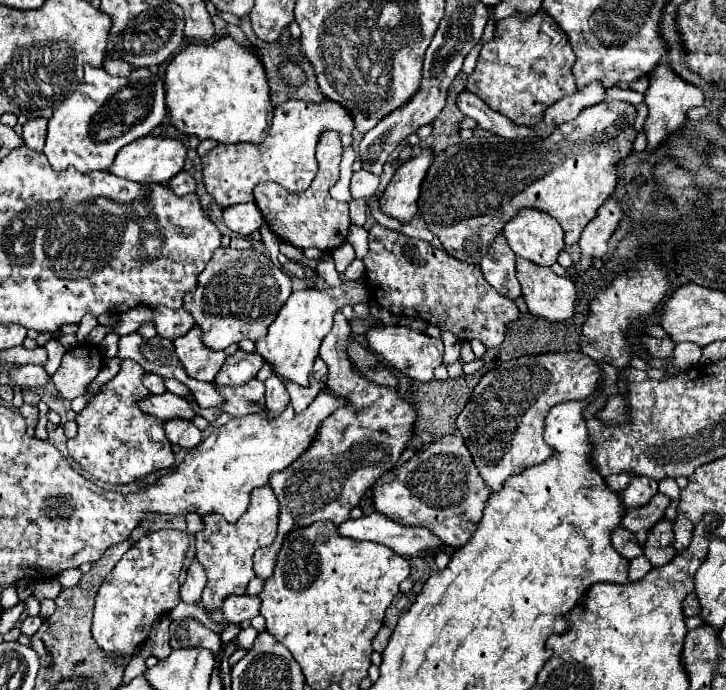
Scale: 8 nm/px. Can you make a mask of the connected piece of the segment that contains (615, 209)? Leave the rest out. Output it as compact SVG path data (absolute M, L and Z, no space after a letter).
M610 198L598 210L596 218L584 228L578 246L582 248L582 260L576 264L576 270L586 270L592 266L592 258L600 258L608 250L608 240L618 228L624 212L616 198Z

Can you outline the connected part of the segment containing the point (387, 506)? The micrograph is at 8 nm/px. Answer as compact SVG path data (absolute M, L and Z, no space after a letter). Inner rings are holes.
M448 434L416 450L406 464L382 474L374 484L372 494L374 506L380 514L406 526L426 526L446 546L458 548L468 542L480 522L490 488L486 488L486 482L478 476L478 468L464 444L464 438Z

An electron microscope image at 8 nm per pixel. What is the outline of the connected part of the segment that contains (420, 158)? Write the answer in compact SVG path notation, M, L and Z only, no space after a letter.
M424 148L418 156L412 156L408 162L398 166L384 196L380 198L382 212L386 212L392 218L398 218L400 222L412 220L412 216L418 212L420 184L434 158L436 156L432 148Z

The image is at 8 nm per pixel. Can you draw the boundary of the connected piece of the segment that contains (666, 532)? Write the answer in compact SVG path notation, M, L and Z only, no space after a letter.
M662 520L658 522L650 532L648 540L644 544L644 556L652 562L652 566L664 566L676 556L674 548L674 534L672 534L672 522Z

